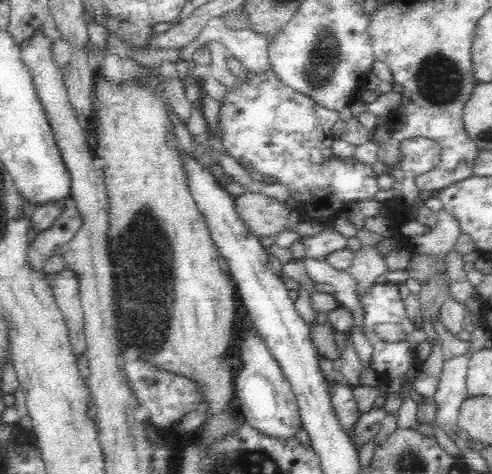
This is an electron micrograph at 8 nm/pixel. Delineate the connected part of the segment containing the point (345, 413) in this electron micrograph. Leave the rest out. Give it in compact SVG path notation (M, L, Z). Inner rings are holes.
M335 385L332 388L332 403L334 403L336 416L350 441L350 445L359 455L363 444L360 441L358 422L363 412L352 394L350 386Z

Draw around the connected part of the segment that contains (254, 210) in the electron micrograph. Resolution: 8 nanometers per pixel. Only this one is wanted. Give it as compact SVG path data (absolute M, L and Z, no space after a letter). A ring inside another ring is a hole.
M242 192L234 196L235 209L243 223L257 237L274 237L286 230L290 209L264 192Z

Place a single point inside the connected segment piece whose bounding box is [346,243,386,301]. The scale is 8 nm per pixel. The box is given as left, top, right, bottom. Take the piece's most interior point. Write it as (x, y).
(368, 264)

